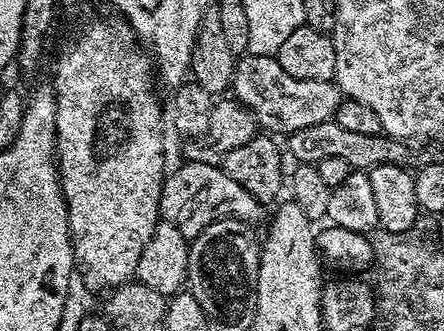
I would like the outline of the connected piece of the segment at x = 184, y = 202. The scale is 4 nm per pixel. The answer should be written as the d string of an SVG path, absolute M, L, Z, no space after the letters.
M199 161L182 163L175 173L167 172L162 182L158 211L161 220L176 227L188 239L199 237L214 221L233 217L236 221L253 223L262 217L263 202L256 200L248 190L236 183L222 165L209 165Z

